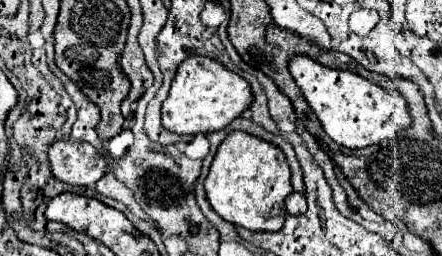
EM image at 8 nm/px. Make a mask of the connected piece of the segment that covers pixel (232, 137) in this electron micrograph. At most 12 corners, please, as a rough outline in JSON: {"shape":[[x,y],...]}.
{"shape":[[232,132],[204,190],[212,210],[278,232],[292,194],[278,146]]}

